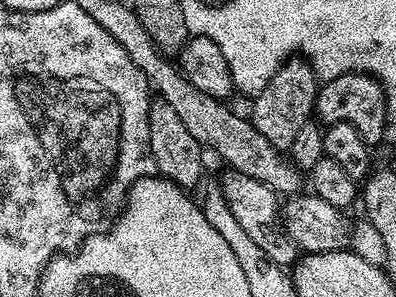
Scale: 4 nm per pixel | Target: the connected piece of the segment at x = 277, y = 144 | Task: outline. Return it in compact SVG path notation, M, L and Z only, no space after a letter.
M289 57L273 78L251 101L252 110L248 118L255 130L262 134L277 150L284 152L294 142L295 135L311 119L315 109L318 81L312 68L303 57Z

